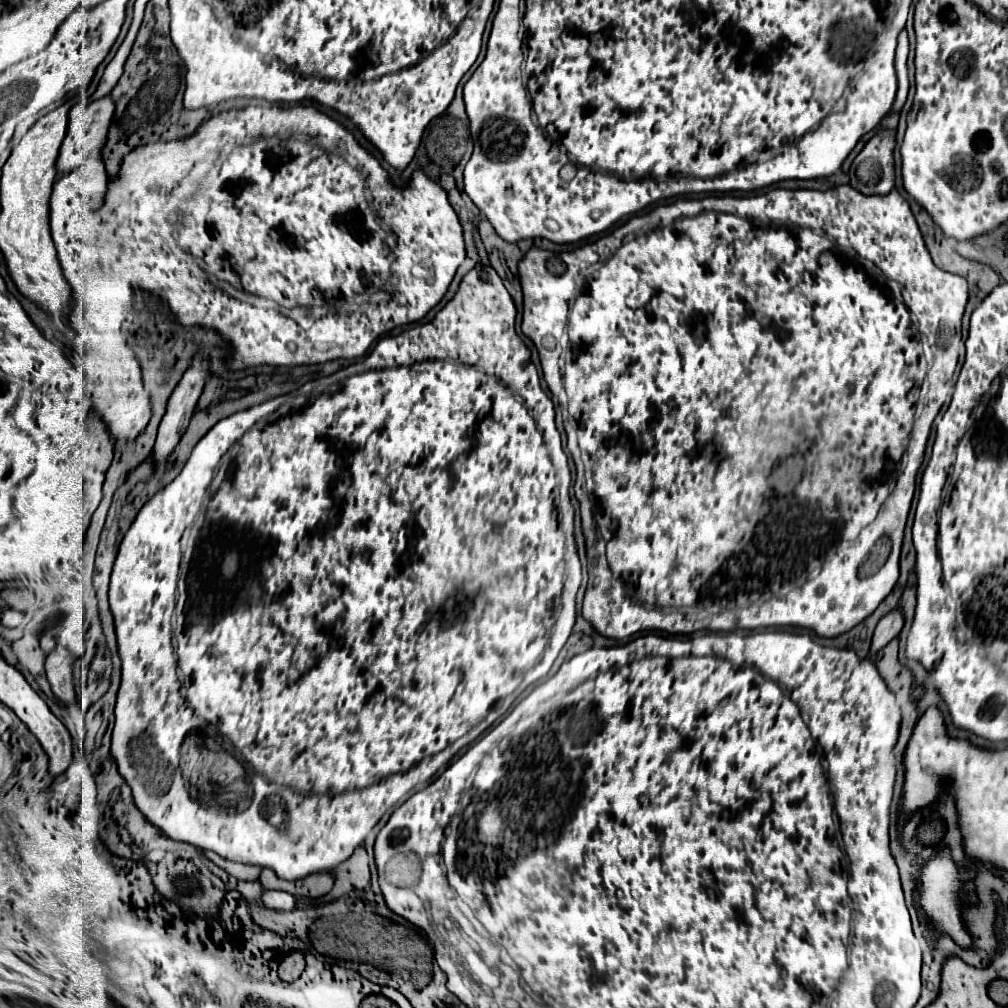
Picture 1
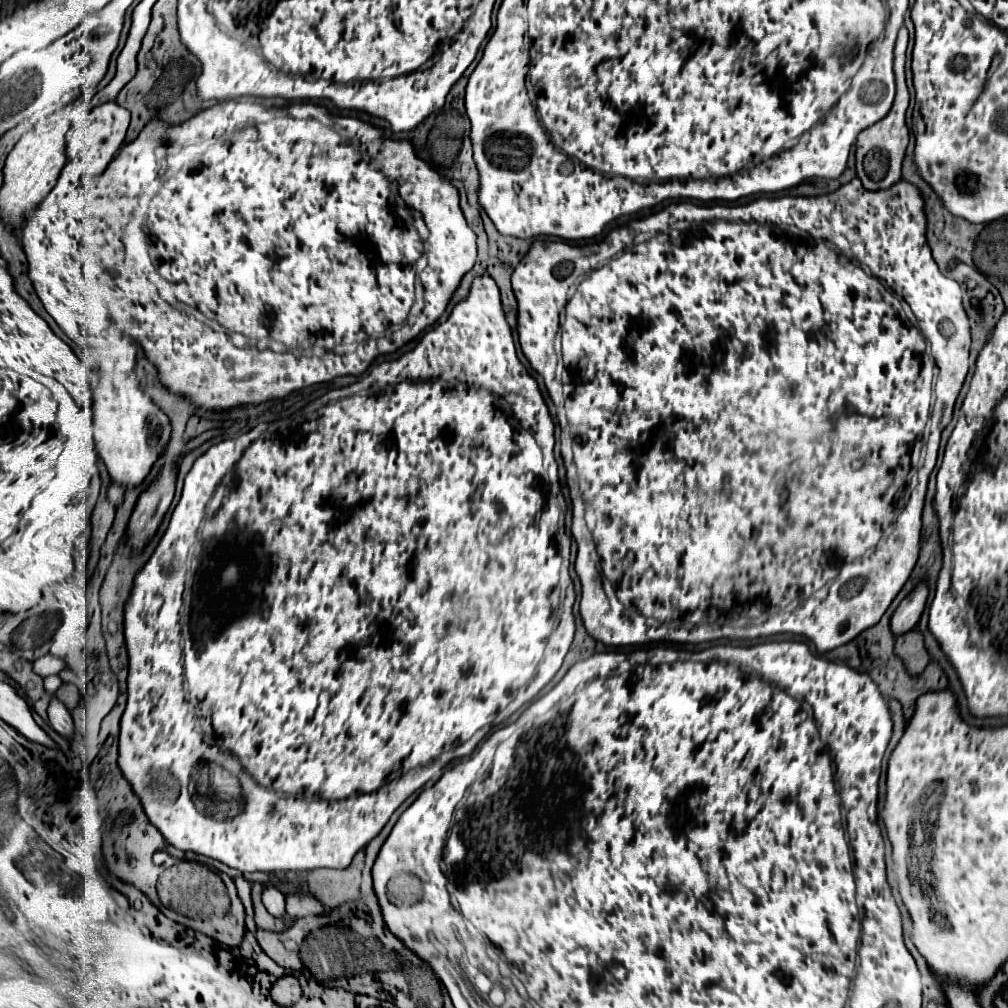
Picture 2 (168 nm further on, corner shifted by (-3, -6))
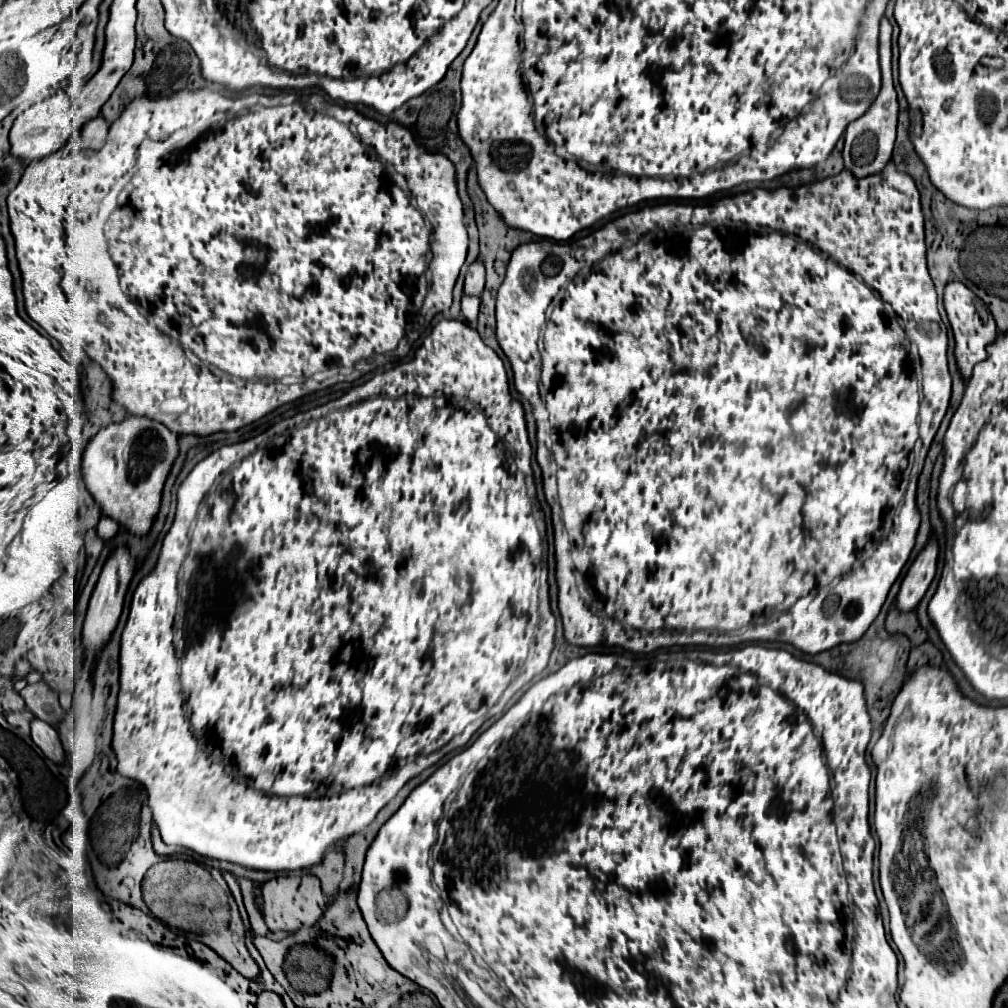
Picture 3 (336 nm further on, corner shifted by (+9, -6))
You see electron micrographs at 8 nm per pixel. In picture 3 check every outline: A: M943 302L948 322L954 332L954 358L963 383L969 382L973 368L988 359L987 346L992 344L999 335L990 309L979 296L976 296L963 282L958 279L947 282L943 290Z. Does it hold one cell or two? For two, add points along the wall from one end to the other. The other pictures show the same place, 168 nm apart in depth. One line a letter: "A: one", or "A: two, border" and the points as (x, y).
A: one

